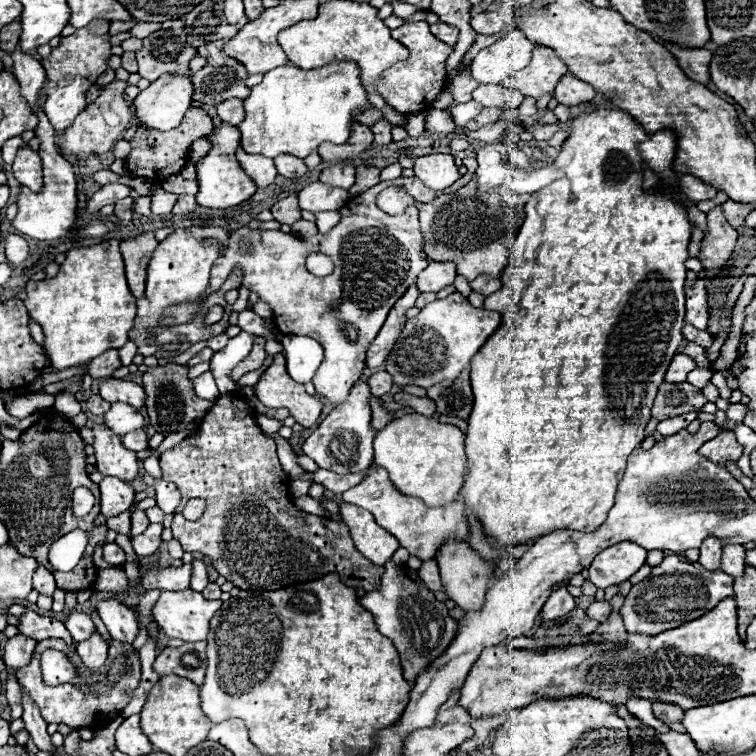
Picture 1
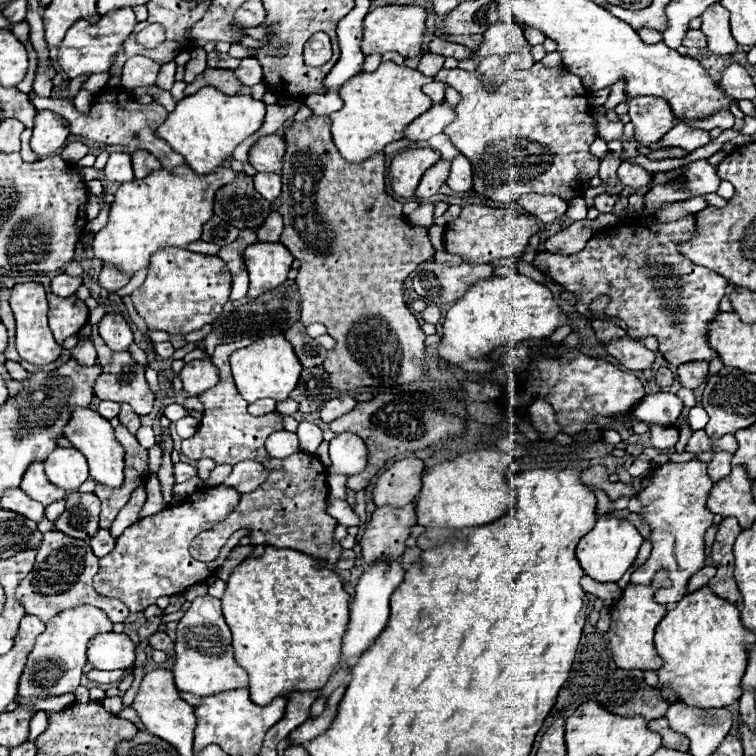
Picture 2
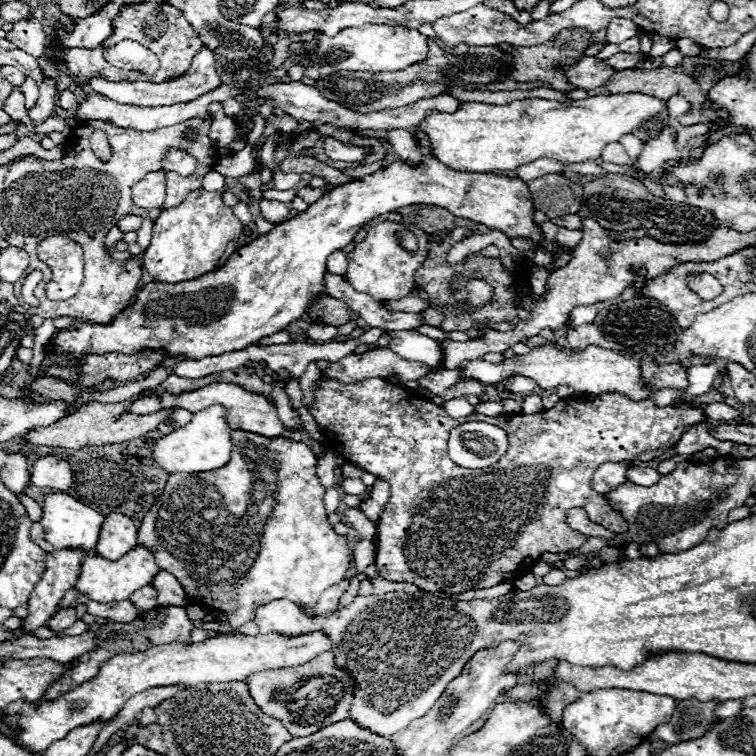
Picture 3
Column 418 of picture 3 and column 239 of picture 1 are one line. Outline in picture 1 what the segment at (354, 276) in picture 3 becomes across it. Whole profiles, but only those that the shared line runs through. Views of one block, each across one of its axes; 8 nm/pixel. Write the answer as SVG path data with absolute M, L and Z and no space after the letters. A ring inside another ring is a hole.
M400 176L390 182L380 182L374 188L370 188L368 192L350 198L348 204L344 208L340 208L340 222L326 234L318 232L318 234L306 238L306 236L298 236L298 234L284 234L280 230L250 230L248 226L238 228L238 230L230 232L230 240L228 240L230 244L228 244L226 252L212 266L210 284L208 284L208 292L204 292L204 298L210 294L216 294L216 290L224 284L224 280L228 278L232 268L240 268L244 272L242 284L246 284L246 288L252 292L260 292L260 298L272 306L274 324L278 326L278 330L282 334L310 336L322 344L324 360L312 382L316 386L316 392L320 396L326 396L332 402L332 406L336 408L336 406L340 406L340 402L344 402L348 398L352 386L364 374L366 350L372 344L372 340L376 338L376 334L380 332L380 326L386 322L390 308L408 290L408 286L412 286L416 282L416 276L428 266L428 258L424 256L424 250L422 250L422 232L420 232L420 224L418 224L416 204L432 202L434 198L436 198L436 192L426 188L426 184L422 180ZM390 186L400 186L414 198L414 204L408 206L398 216L390 216L379 209L376 204L378 194ZM240 242L250 242L250 246L252 246L250 252L244 254L240 250ZM312 252L322 252L332 258L334 272L330 276L320 278L320 276L308 274L304 262L306 262L306 256Z

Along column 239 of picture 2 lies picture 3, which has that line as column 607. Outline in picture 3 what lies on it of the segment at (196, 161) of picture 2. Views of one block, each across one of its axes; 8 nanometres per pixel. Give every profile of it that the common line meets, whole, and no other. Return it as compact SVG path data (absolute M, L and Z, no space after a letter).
M624 92L594 96L574 102L556 102L546 98L514 100L506 106L464 102L460 112L434 112L418 130L426 132L434 156L452 170L460 172L492 172L504 174L538 158L552 158L562 164L596 160L610 142L618 142L624 134L646 128L656 120L666 100L642 92Z

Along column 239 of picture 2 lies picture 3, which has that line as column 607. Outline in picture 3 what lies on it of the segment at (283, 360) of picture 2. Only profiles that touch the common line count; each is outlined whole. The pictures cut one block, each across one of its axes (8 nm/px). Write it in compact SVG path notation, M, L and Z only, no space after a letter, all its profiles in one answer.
M540 346L534 348L528 356L518 356L518 360L504 360L502 364L490 364L486 360L470 360L460 368L466 378L480 380L484 384L496 384L510 374L528 376L538 382L540 388L556 388L558 384L568 384L574 392L584 394L602 394L602 392L622 392L632 400L642 400L648 392L642 388L640 380L640 358L630 358L628 354L612 352L600 346L588 346L584 352L566 352L558 346Z

